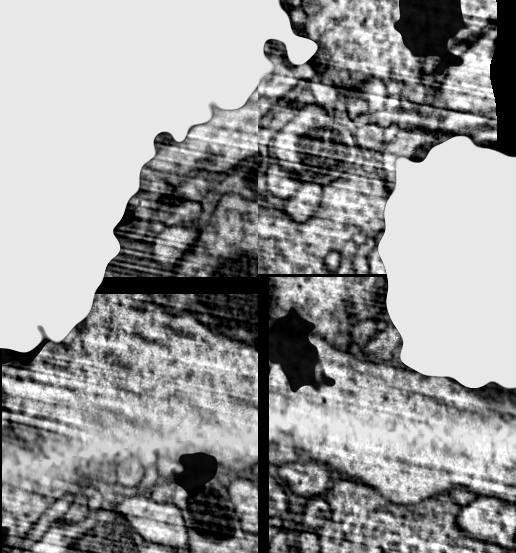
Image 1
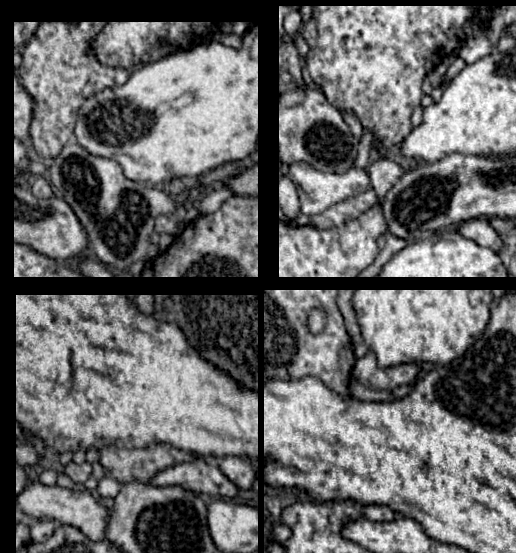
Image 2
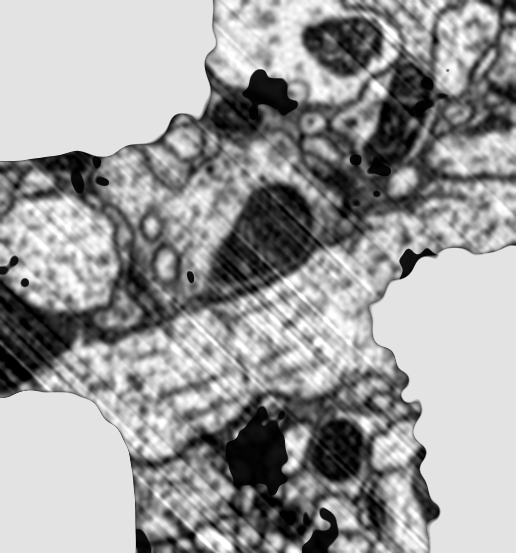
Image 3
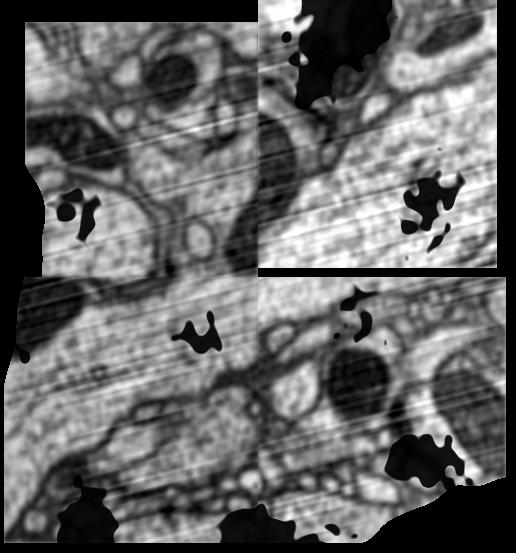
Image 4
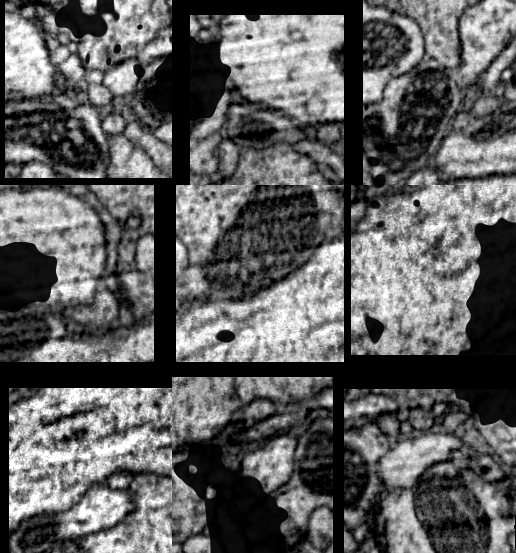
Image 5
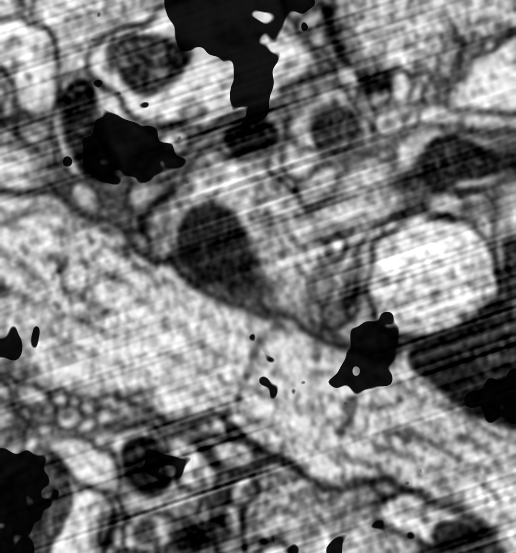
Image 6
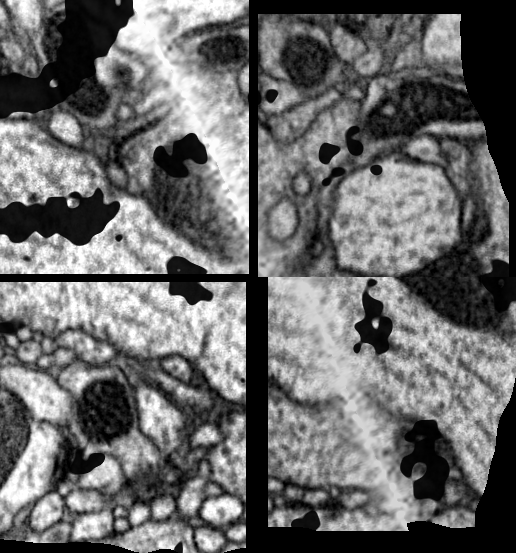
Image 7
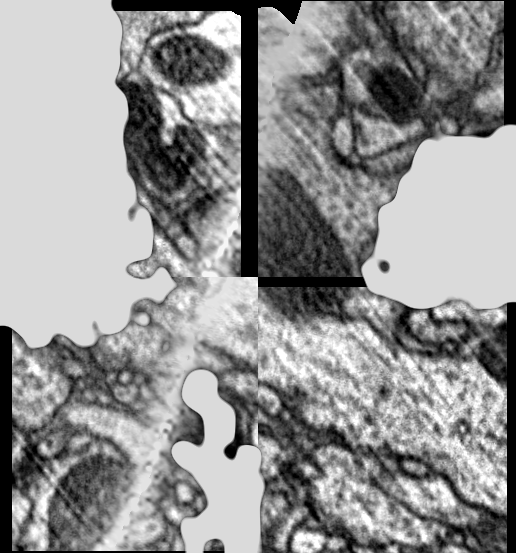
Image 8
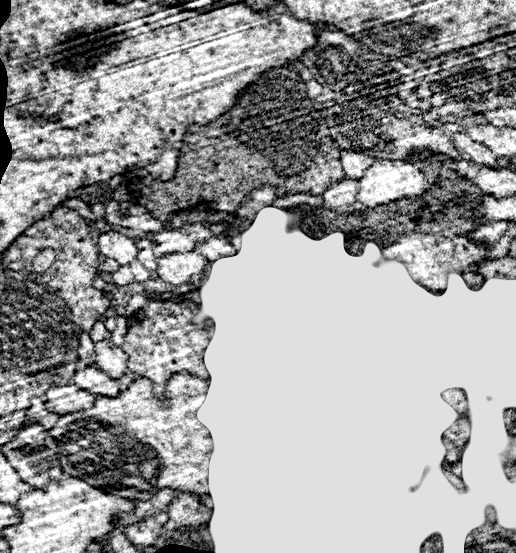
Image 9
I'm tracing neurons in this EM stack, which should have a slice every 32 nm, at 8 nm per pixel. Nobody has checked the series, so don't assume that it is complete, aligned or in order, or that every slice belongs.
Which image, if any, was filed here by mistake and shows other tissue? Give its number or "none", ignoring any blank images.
9

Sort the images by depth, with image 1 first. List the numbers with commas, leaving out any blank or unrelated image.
1, 6, 3, 7, 5, 4, 8, 2

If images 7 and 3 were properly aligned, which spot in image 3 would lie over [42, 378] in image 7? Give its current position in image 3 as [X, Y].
[404, 426]

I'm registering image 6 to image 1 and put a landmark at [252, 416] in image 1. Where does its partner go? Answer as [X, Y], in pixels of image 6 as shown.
[224, 366]

